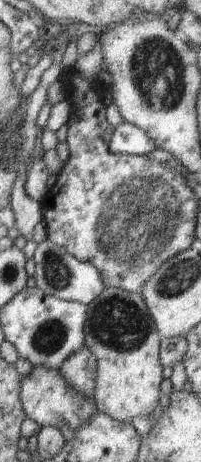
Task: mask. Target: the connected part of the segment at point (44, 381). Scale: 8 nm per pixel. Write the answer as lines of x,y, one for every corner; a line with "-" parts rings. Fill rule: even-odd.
46,365
42,367
32,367
31,372
23,376
22,387
20,387
20,403
26,414
26,418
38,422
41,428
56,427
60,430
60,423
66,423
68,429
72,429
74,433
84,427
94,413
98,413
96,401
93,398
86,397
82,393
78,393
76,389
72,389
64,377
60,375
60,371
48,369

